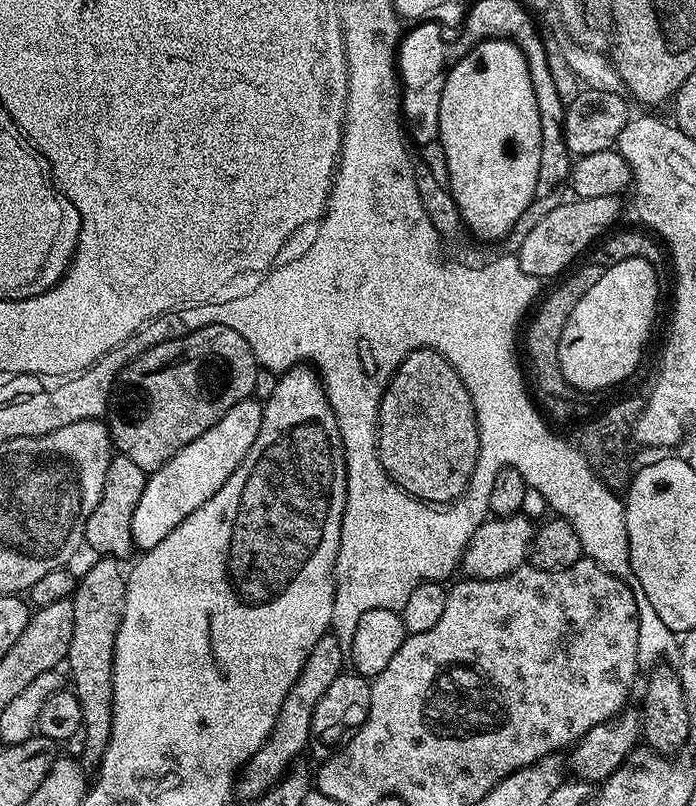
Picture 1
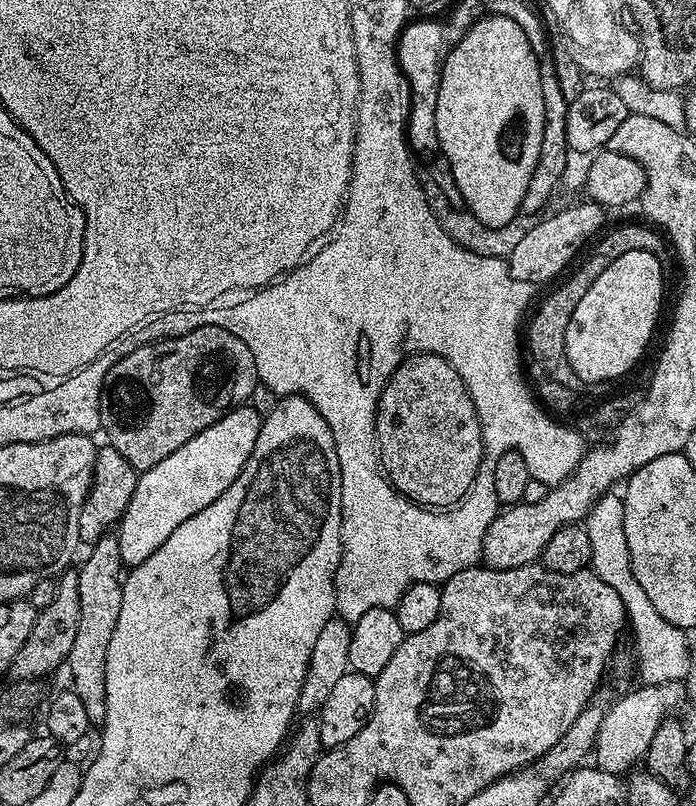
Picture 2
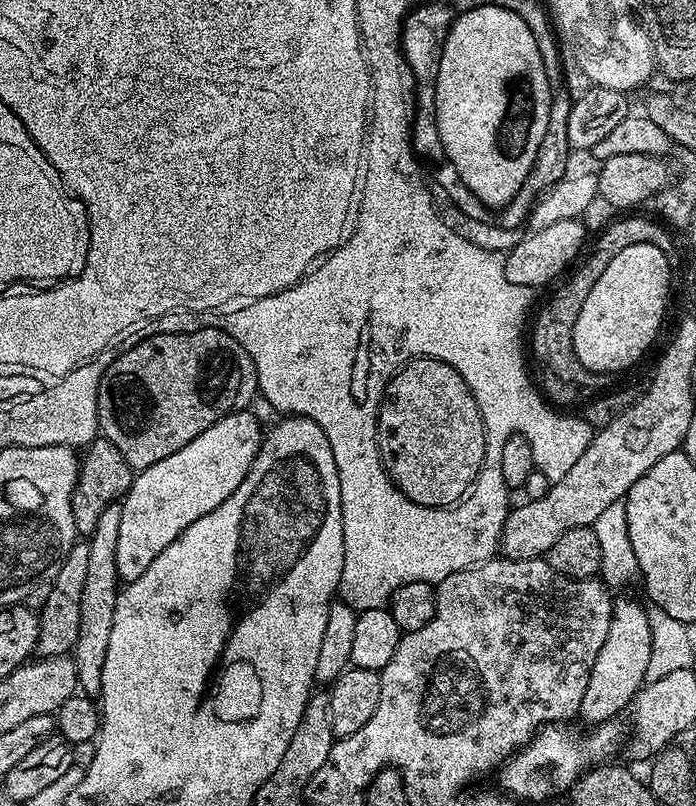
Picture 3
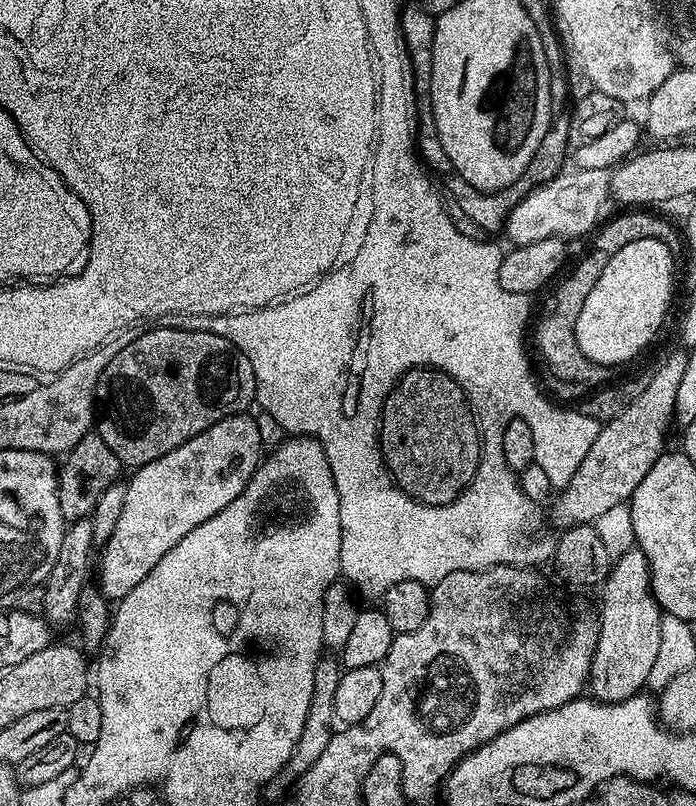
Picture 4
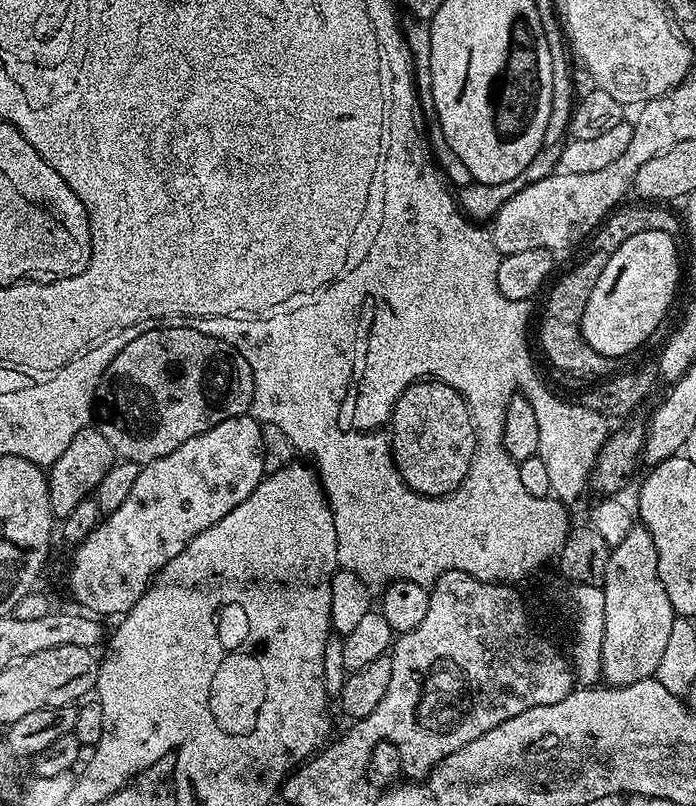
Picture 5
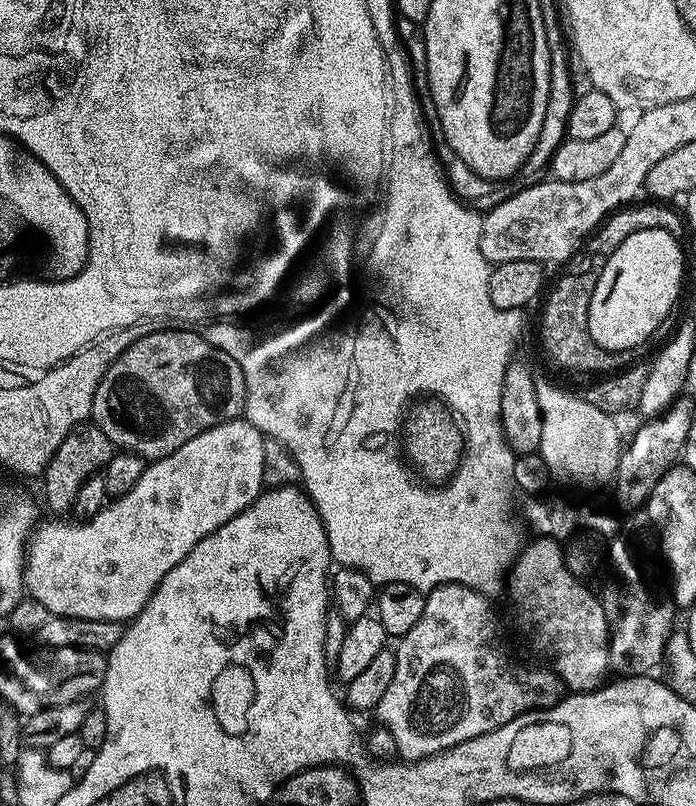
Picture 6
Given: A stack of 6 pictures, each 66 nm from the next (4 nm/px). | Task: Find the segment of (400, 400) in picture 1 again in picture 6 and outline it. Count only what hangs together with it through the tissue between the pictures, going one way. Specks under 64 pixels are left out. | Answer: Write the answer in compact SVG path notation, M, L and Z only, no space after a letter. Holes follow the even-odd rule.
M435 398L417 401L414 411L407 417L402 450L413 471L429 485L442 486L451 479L464 451L464 435L459 421L447 407Z

